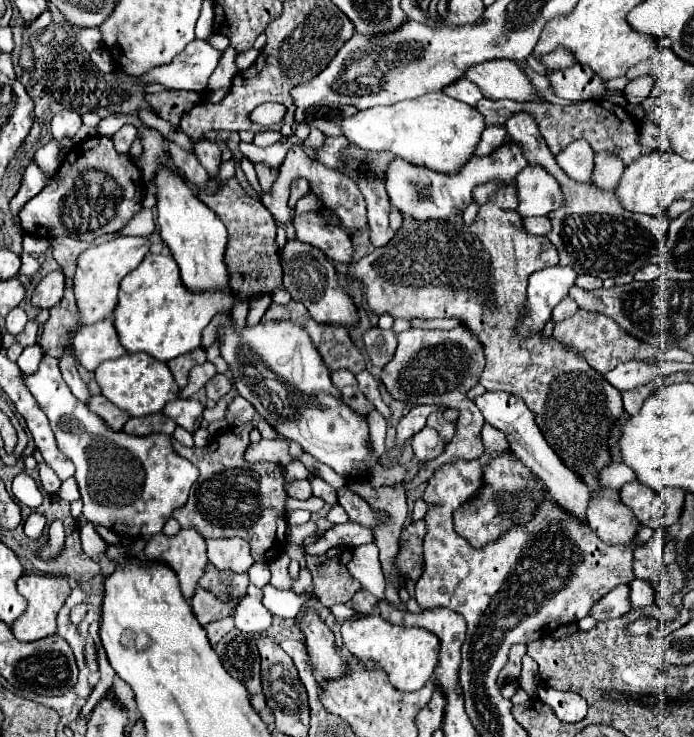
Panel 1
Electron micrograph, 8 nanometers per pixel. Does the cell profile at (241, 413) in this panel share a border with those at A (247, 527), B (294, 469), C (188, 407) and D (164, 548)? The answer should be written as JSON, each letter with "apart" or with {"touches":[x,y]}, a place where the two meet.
{"A":{"touches":[241,423]},"B":"apart","C":"apart","D":"apart"}

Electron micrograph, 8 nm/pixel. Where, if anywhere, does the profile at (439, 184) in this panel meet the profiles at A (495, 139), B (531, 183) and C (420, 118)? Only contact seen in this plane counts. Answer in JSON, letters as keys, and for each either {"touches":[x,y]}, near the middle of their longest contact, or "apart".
{"A":{"touches":[490,153]},"B":{"touches":[519,172]},"C":{"touches":[431,168]}}

